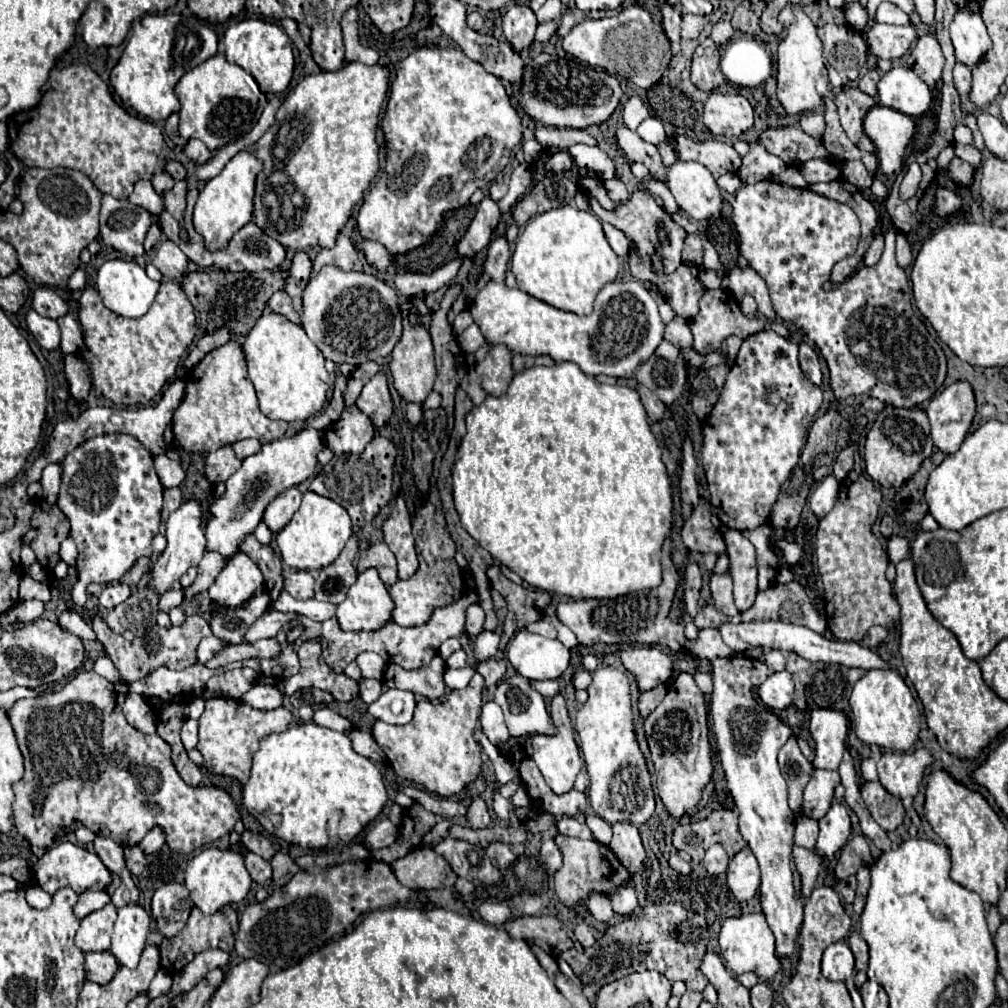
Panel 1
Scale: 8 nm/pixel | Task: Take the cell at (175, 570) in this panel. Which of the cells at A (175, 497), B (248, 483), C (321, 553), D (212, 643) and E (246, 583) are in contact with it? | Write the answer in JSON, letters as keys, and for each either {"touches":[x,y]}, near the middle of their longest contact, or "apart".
{"A":{"touches":[169,516]},"B":{"touches":[205,534]},"C":"apart","D":"apart","E":"apart"}

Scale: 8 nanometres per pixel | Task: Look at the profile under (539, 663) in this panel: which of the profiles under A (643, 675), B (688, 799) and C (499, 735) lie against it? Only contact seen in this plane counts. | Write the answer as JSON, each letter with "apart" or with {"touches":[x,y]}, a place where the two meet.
{"A":"apart","B":"apart","C":"apart"}

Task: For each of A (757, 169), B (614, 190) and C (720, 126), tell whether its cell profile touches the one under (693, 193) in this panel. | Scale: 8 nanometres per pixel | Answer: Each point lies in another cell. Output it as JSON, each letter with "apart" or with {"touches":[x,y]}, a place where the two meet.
{"A":"apart","B":"apart","C":"apart"}

